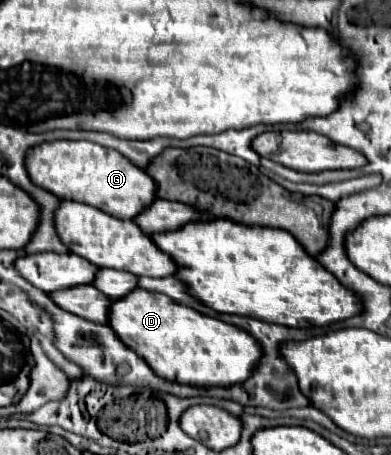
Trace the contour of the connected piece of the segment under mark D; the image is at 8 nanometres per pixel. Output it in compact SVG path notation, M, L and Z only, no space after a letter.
M135 289L127 297L113 301L111 305L111 315L109 315L109 325L113 331L119 335L127 347L143 355L143 359L149 363L149 367L163 379L177 381L177 383L187 383L187 385L201 385L201 387L229 387L235 383L243 383L251 377L251 371L259 365L261 359L261 345L257 339L253 339L247 331L223 323L219 319L207 317L187 305L181 305L173 301L167 295L145 291L145 289Z

